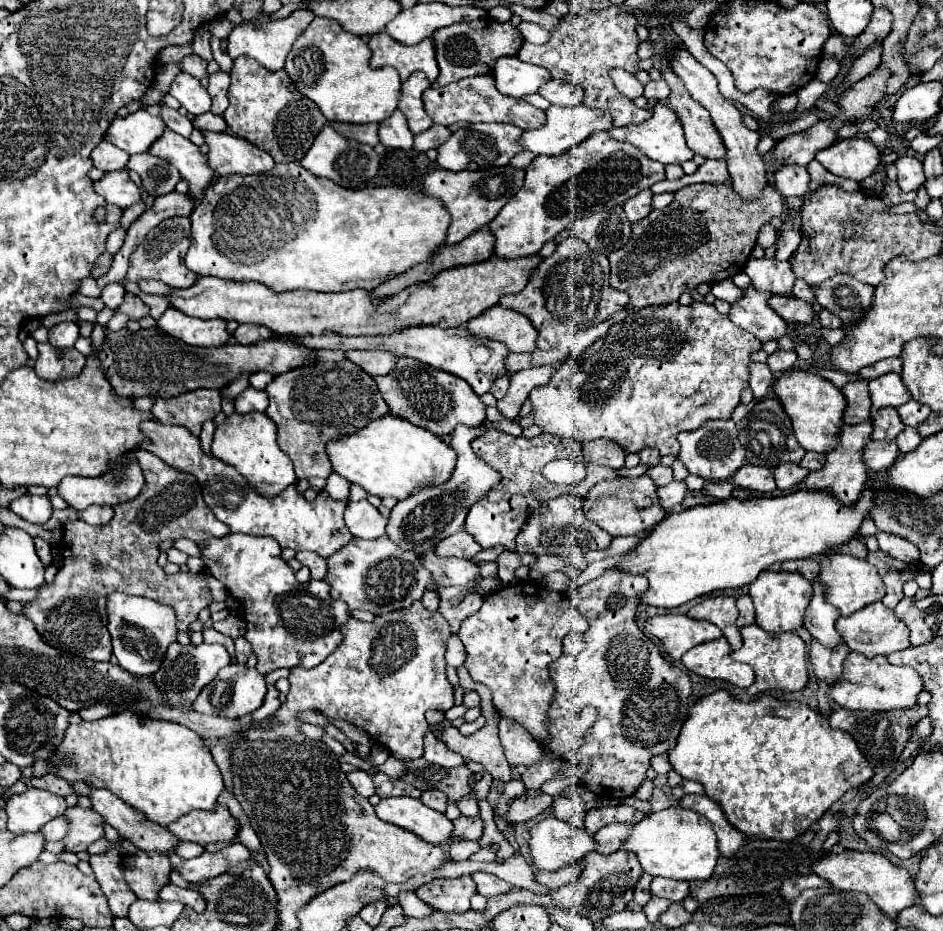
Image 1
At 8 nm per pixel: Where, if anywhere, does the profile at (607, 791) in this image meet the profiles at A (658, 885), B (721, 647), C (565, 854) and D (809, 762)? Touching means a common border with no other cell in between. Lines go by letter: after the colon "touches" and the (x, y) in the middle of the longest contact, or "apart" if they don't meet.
A: apart
B: touches (683, 667)
C: apart
D: touches (681, 728)

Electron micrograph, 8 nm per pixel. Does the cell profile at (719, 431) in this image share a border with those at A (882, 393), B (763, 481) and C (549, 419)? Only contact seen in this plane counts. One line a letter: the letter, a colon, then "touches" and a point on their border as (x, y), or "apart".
A: apart
B: touches (736, 471)
C: touches (695, 429)

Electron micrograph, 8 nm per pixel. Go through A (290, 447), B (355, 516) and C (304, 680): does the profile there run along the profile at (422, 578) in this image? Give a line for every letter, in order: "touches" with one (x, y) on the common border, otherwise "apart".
A: apart
B: touches (371, 538)
C: touches (398, 609)

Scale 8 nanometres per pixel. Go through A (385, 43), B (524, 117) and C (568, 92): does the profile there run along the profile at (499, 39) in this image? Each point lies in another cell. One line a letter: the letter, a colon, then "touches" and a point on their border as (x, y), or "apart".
A: touches (435, 60)
B: touches (461, 79)
C: apart

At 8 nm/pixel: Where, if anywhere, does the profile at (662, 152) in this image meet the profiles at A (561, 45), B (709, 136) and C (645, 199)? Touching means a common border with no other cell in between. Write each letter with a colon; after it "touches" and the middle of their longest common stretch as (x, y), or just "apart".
A: touches (634, 122)
B: touches (682, 128)
C: apart

